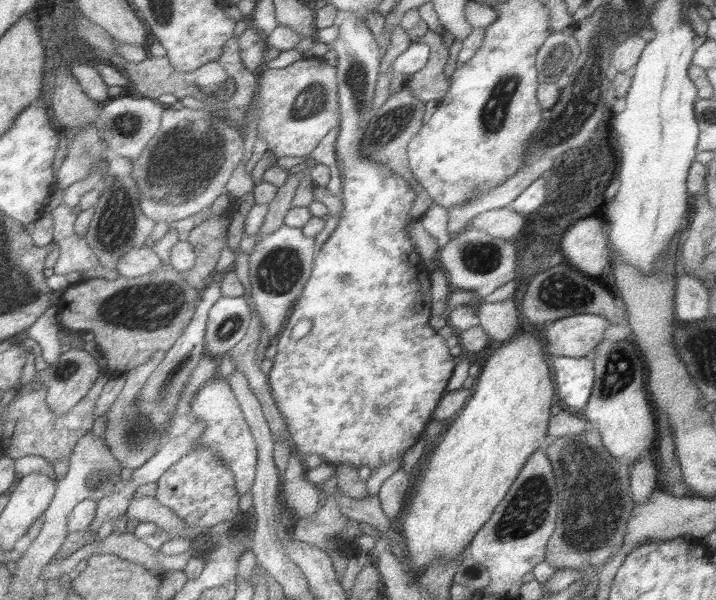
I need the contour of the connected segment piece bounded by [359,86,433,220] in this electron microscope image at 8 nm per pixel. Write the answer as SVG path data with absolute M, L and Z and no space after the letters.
M405 86L401 92L393 94L387 98L387 102L375 110L373 120L367 124L365 134L361 138L361 148L359 148L359 156L363 160L369 160L371 164L377 164L381 168L389 168L389 172L395 172L401 180L405 180L417 194L409 218L411 220L419 220L429 206L433 206L431 196L425 192L425 188L415 180L411 168L409 168L409 156L407 156L407 144L409 140L421 130L423 126L423 112L425 112L425 102L413 96L413 90L409 86Z

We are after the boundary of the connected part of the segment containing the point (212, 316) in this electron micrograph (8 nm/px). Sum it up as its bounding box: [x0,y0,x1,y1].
[205,296,251,358]

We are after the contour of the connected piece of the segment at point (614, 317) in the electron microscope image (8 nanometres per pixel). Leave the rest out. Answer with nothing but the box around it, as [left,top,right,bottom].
[519,264,629,324]

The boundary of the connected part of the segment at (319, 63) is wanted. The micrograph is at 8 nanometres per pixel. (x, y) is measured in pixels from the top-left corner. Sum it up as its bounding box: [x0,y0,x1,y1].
[253,58,341,160]

